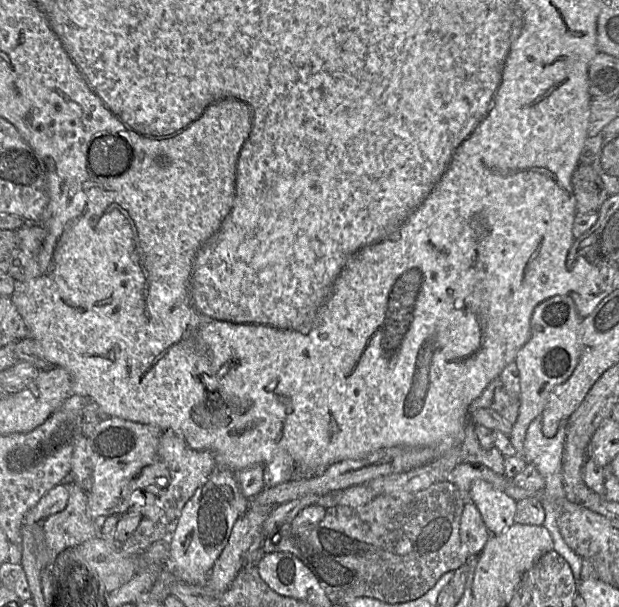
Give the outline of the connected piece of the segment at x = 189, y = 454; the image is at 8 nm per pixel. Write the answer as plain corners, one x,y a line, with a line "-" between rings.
172,430
163,431
158,445
158,455
170,472
171,482
168,488
164,491
146,490
134,494
132,505
124,514
139,513
152,521
172,526
180,517
185,504
196,490
208,481
218,465
210,451
190,448
185,439

